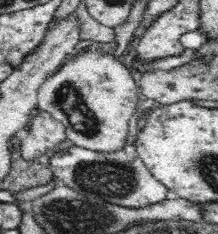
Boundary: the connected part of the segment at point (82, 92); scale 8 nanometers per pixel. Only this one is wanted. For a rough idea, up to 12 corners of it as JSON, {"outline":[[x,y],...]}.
{"outline":[[99,43],[38,91],[75,146],[126,146],[140,89]]}

